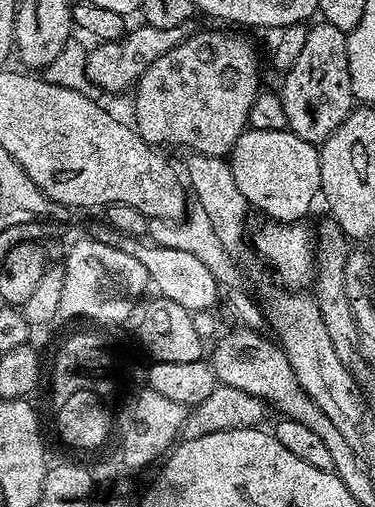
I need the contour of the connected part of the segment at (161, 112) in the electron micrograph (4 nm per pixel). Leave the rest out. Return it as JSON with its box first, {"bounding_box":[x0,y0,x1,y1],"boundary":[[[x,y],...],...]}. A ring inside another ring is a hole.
{"bounding_box":[134,30,261,158],"boundary":[[[220,30],[189,33],[184,41],[170,48],[170,52],[154,60],[136,83],[134,128],[153,148],[160,148],[165,142],[168,146],[185,146],[185,151],[193,154],[224,158],[231,155],[234,144],[244,135],[248,113],[261,90],[260,62],[256,59],[255,48],[246,39],[236,34],[223,34]]]}

